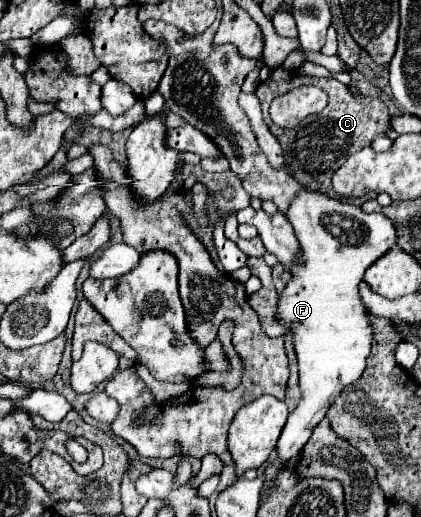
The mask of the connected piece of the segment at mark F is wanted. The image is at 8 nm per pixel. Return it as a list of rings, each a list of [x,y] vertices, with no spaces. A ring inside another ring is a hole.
[[[303,189],[295,201],[291,201],[287,219],[295,229],[295,237],[301,243],[301,263],[293,267],[293,279],[285,285],[279,297],[277,317],[293,333],[295,351],[299,359],[299,387],[303,391],[303,401],[291,411],[283,433],[277,441],[277,457],[265,467],[265,493],[275,489],[275,479],[281,473],[285,461],[299,455],[305,447],[313,425],[317,425],[329,405],[337,395],[351,383],[355,383],[369,357],[373,329],[367,319],[367,309],[357,297],[357,285],[363,279],[365,269],[383,257],[389,249],[397,247],[397,231],[389,217],[381,213],[363,213],[361,207],[341,203],[319,191]],[[333,215],[349,217],[357,221],[363,229],[363,241],[359,245],[341,245],[335,235],[327,229]],[[363,309],[363,321],[359,321],[359,311]]]

